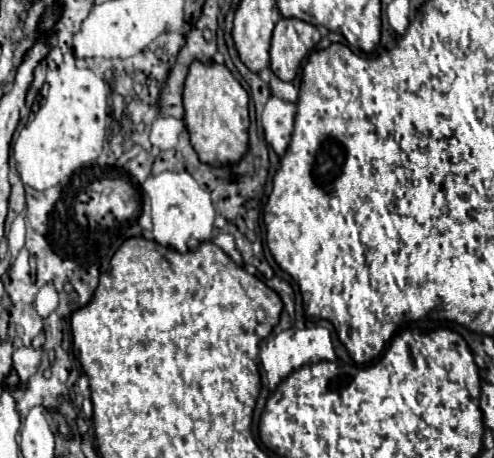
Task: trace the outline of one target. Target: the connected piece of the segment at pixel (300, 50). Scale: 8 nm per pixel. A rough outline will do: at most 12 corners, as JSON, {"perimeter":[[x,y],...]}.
{"perimeter":[[281,18],[271,70],[285,82],[319,40],[317,26]]}

